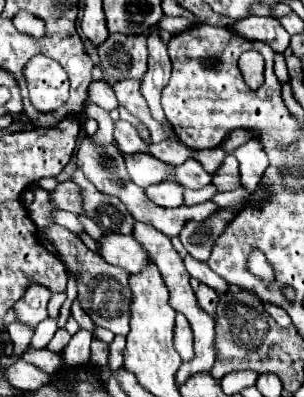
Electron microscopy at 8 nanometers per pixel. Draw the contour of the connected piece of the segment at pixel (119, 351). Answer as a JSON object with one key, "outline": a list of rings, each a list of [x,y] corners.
{"outline":[[[115,336],[115,340],[109,346],[109,366],[111,366],[111,370],[119,370],[123,366],[123,348],[125,348],[125,338]]]}

